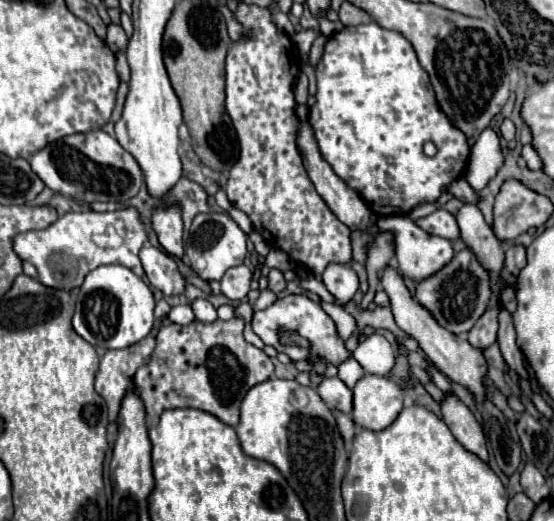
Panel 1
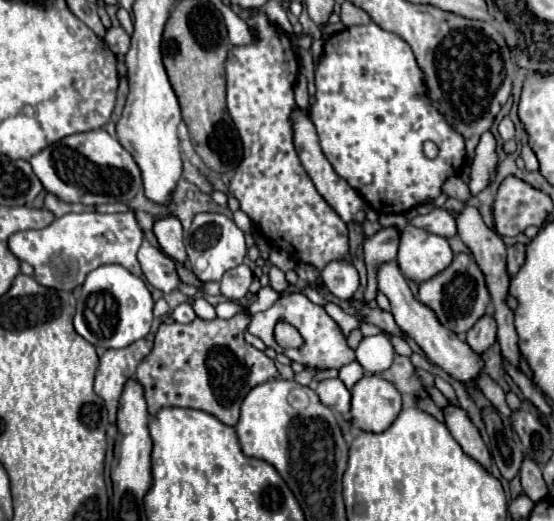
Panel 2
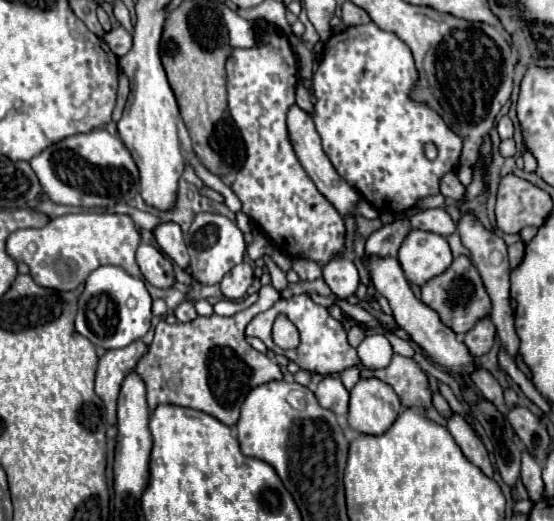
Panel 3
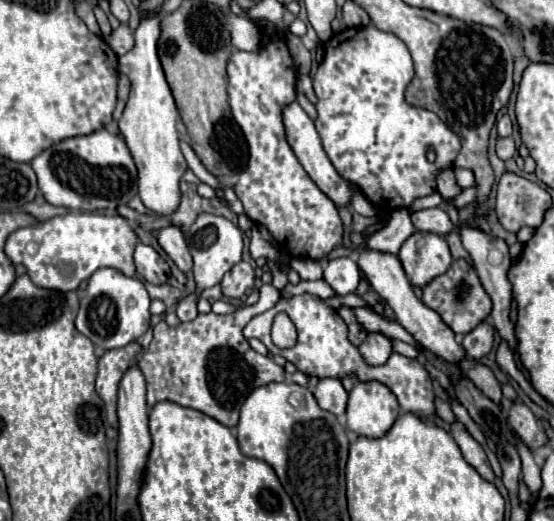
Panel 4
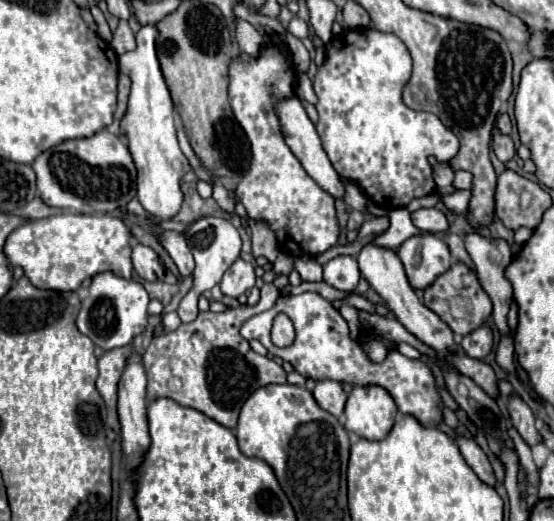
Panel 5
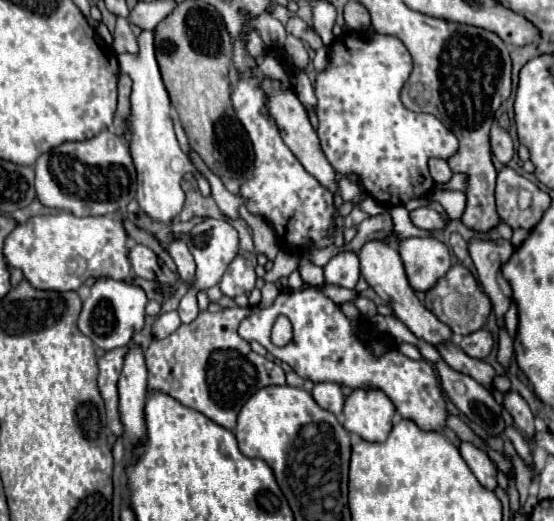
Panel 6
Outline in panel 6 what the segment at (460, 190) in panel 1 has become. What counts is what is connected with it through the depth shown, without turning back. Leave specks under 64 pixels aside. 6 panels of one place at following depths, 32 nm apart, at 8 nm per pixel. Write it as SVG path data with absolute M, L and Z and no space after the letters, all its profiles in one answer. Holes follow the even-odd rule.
M428 160L428 166L430 166L430 172L432 172L432 178L436 184L448 184L450 178L452 178L452 170L448 166L446 160Z

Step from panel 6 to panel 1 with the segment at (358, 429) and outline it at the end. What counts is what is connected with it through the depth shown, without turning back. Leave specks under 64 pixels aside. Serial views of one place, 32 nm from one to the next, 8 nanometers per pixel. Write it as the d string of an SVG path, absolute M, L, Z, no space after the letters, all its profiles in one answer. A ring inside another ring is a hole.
M366 374L354 386L354 422L368 430L384 430L404 406L402 388L388 376Z

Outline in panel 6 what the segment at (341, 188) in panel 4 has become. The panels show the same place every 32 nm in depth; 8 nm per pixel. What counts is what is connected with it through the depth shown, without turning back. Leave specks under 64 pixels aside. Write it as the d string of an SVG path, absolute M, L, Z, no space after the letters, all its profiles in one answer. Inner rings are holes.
M264 82L262 84L266 94L268 94L268 108L270 108L270 114L272 118L276 120L278 128L280 128L280 134L282 134L282 140L284 144L292 150L292 154L300 160L300 164L306 168L308 174L312 174L326 190L330 190L332 194L340 194L340 188L338 188L338 180L336 180L336 172L334 168L330 166L326 154L322 152L320 148L320 140L318 140L318 134L314 132L310 120L308 120L308 114L306 114L306 108L302 106L302 102L296 98L294 92L282 92L278 88L276 82Z

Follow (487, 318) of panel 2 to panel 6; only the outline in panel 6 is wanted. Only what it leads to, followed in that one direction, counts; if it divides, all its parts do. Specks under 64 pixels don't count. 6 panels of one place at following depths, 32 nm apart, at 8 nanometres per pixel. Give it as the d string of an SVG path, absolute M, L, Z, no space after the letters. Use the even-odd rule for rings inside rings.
M480 328L480 330L472 332L472 334L468 334L468 336L462 340L460 348L462 348L470 358L480 358L480 360L482 360L482 358L486 358L486 356L490 354L492 344L494 344L492 334L490 334L486 328Z

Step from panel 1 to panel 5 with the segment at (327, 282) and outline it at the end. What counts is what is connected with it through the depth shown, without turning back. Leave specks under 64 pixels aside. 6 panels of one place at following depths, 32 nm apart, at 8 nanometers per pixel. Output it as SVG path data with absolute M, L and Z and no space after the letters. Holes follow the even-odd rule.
M338 256L324 266L324 282L340 292L354 292L360 280L358 264L352 256Z

